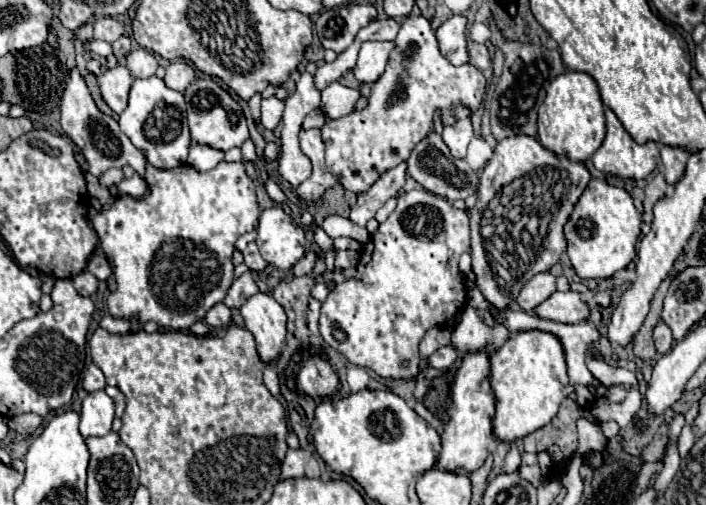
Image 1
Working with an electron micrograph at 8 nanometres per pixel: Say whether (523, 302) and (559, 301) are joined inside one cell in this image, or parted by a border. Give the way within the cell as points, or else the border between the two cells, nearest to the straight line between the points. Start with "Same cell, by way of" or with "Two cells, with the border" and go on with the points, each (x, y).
Two cells, with the border (533, 310), (534, 308), (536, 308), (536, 306), (538, 306), (538, 304), (545, 302), (546, 298), (549, 298), (550, 294), (553, 294), (557, 289)

